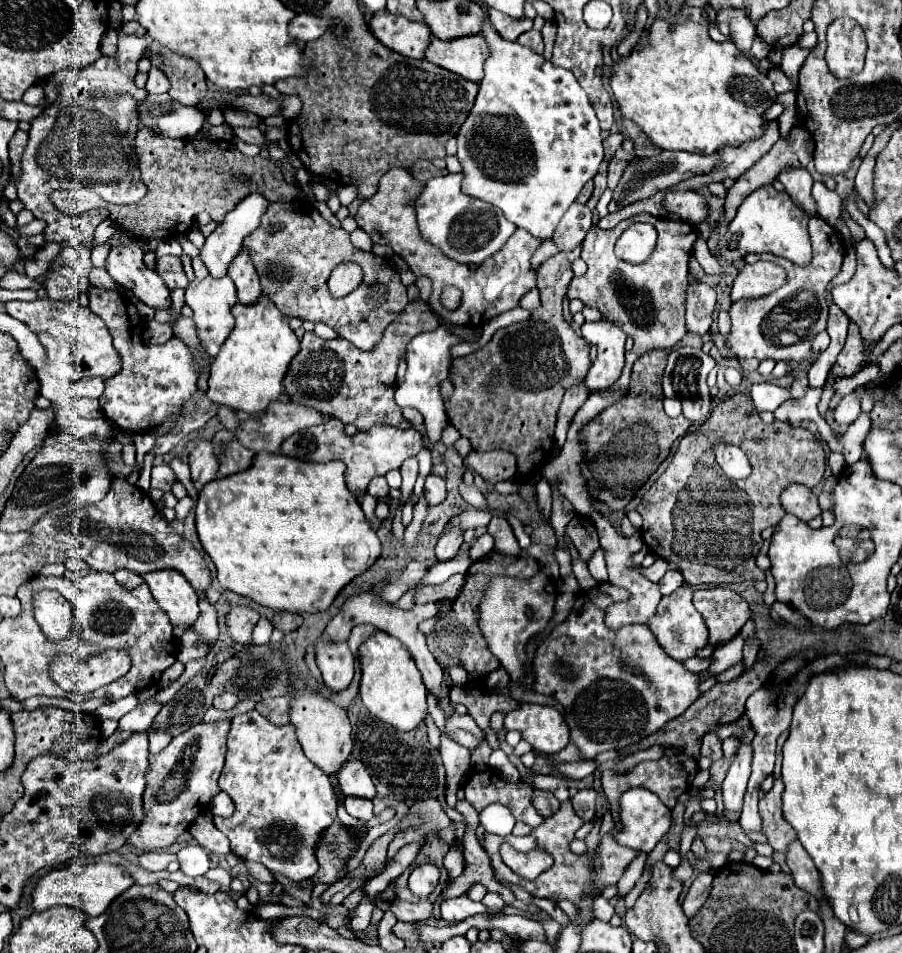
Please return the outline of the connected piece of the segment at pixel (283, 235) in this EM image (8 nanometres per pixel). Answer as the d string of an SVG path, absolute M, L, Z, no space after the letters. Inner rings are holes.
M308 200L272 202L260 226L244 240L244 246L252 254L254 268L262 280L262 292L272 298L282 314L288 314L288 318L298 316L302 320L324 322L360 350L372 350L372 346L376 346L384 336L388 322L408 306L406 286L400 282L400 274L390 266L390 262L352 246L350 234L328 224ZM272 226L278 226L278 230L270 232ZM344 260L360 262L364 280L354 292L336 300L330 296L326 282L334 266ZM374 284L386 286L386 296L378 306L372 304Z

